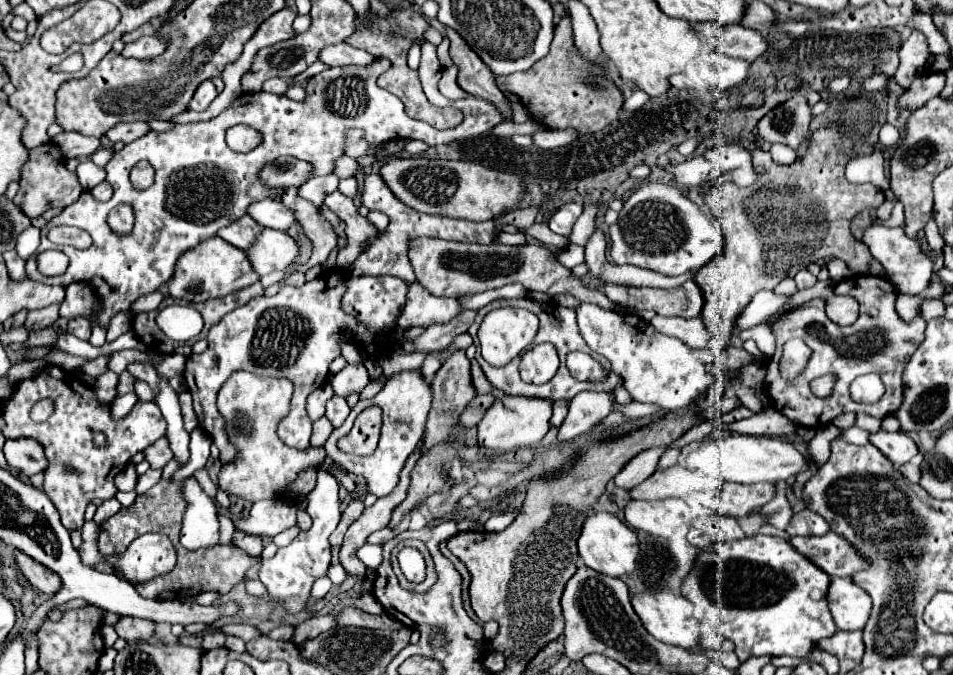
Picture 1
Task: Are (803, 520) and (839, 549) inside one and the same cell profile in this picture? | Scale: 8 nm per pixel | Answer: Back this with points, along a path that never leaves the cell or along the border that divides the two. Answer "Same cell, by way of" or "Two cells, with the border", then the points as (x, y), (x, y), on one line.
Two cells, with the border (791, 538), (795, 536), (821, 537), (822, 535), (826, 535), (826, 533), (829, 533), (831, 530)

